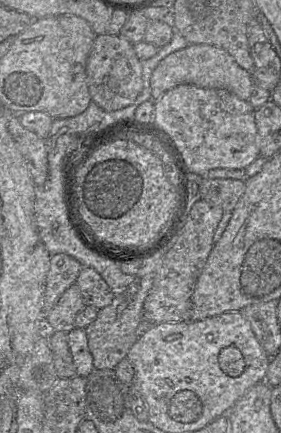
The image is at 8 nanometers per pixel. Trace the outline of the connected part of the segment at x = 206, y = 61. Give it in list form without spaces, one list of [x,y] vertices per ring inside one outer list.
[[[189,44],[187,47],[167,55],[155,67],[150,78],[152,94],[150,100],[159,100],[167,91],[180,84],[225,89],[239,99],[248,101],[254,81],[251,74],[240,67],[226,50],[207,44]]]

